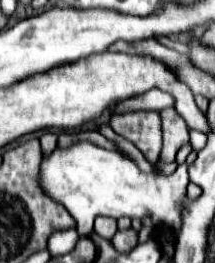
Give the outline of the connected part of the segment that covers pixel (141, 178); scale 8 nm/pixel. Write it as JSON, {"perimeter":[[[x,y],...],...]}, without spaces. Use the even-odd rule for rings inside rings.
{"perimeter":[[[78,142],[70,148],[56,148],[40,166],[40,182],[44,190],[56,202],[64,204],[70,216],[76,220],[76,232],[80,236],[92,234],[92,222],[96,216],[108,218],[150,218],[156,228],[164,228],[174,238],[180,236],[186,186],[188,186],[188,164],[178,166],[170,176],[158,172],[142,172],[126,154],[118,150],[104,150],[90,142]]]}

